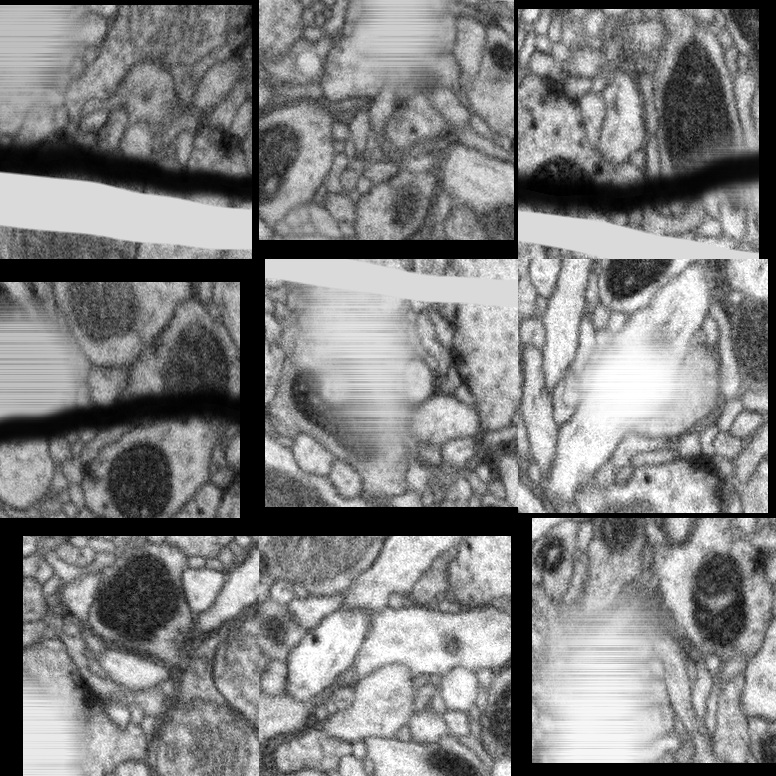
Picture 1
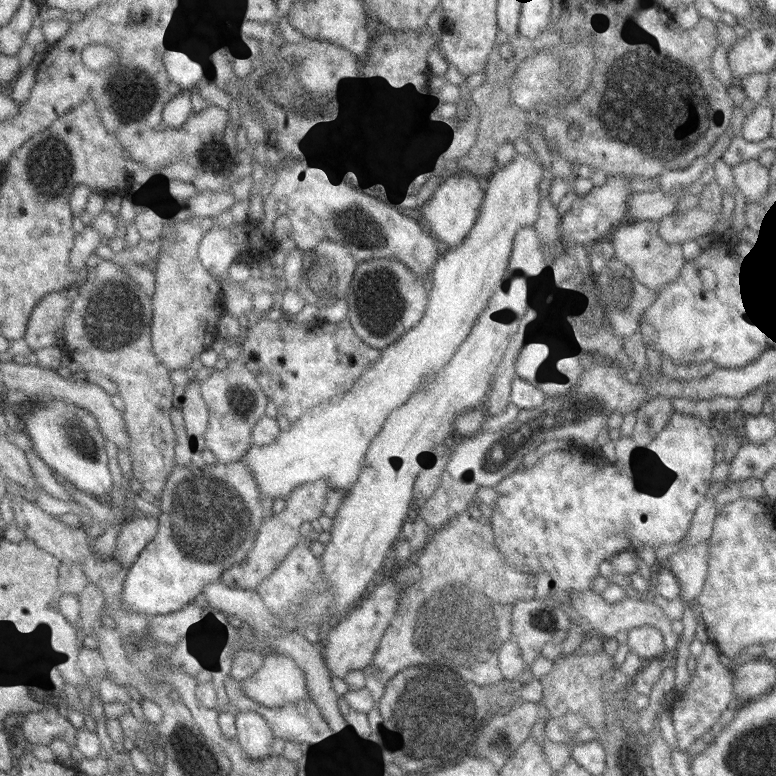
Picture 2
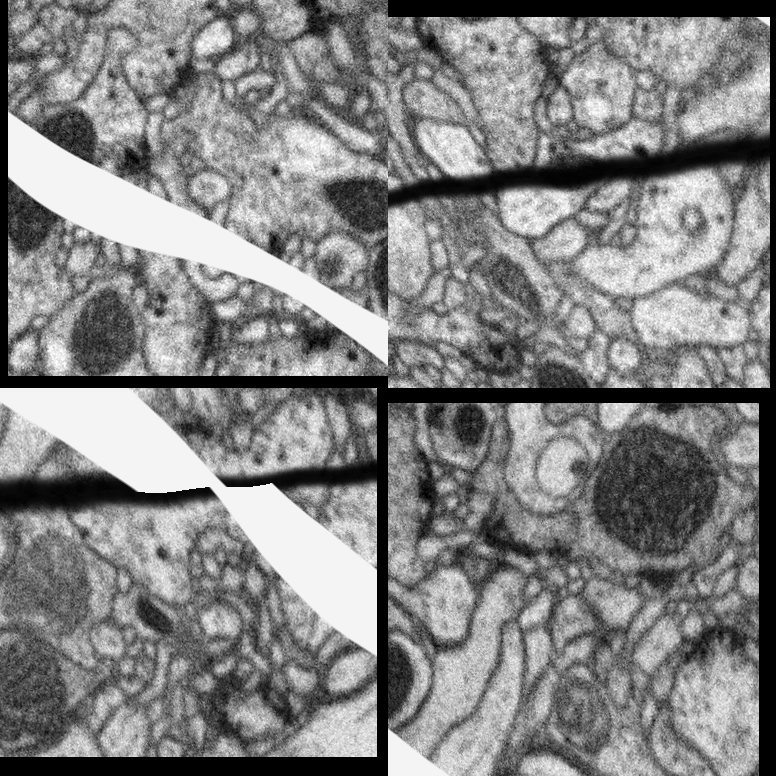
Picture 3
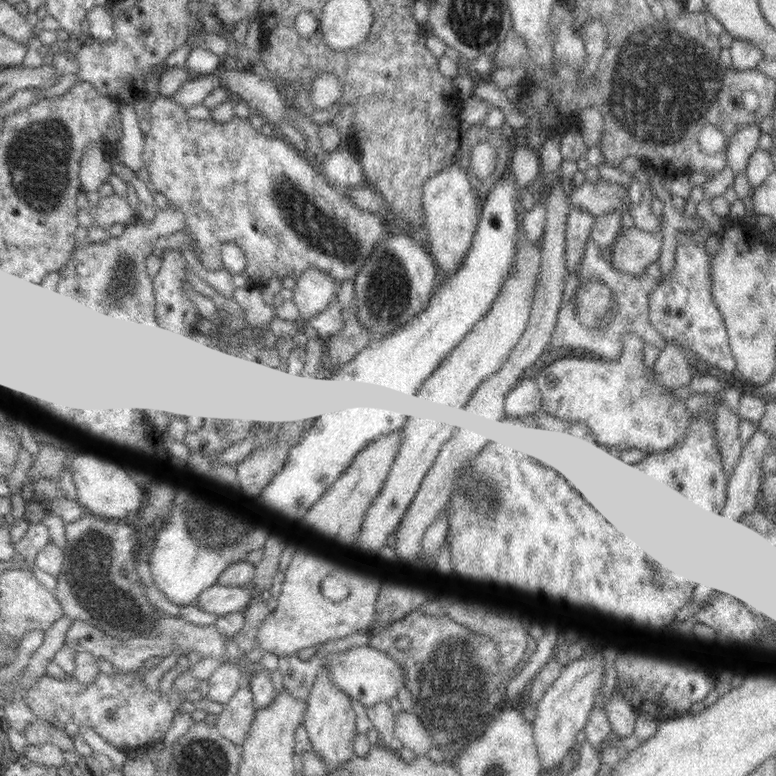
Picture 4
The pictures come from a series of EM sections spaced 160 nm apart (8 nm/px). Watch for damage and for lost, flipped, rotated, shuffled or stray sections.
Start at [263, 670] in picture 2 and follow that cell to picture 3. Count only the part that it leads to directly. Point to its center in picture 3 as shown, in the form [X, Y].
[674, 318]

